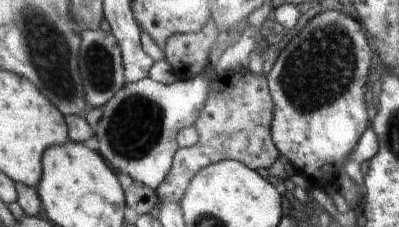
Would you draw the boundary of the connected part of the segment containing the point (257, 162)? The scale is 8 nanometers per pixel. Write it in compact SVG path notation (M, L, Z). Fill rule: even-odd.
M233 69L225 75L213 75L211 92L201 106L194 122L199 141L193 146L177 149L165 180L155 191L159 201L180 202L191 178L205 166L225 159L235 159L251 170L270 168L280 152L273 144L270 126L273 118L273 100L267 78L255 76L249 69Z

